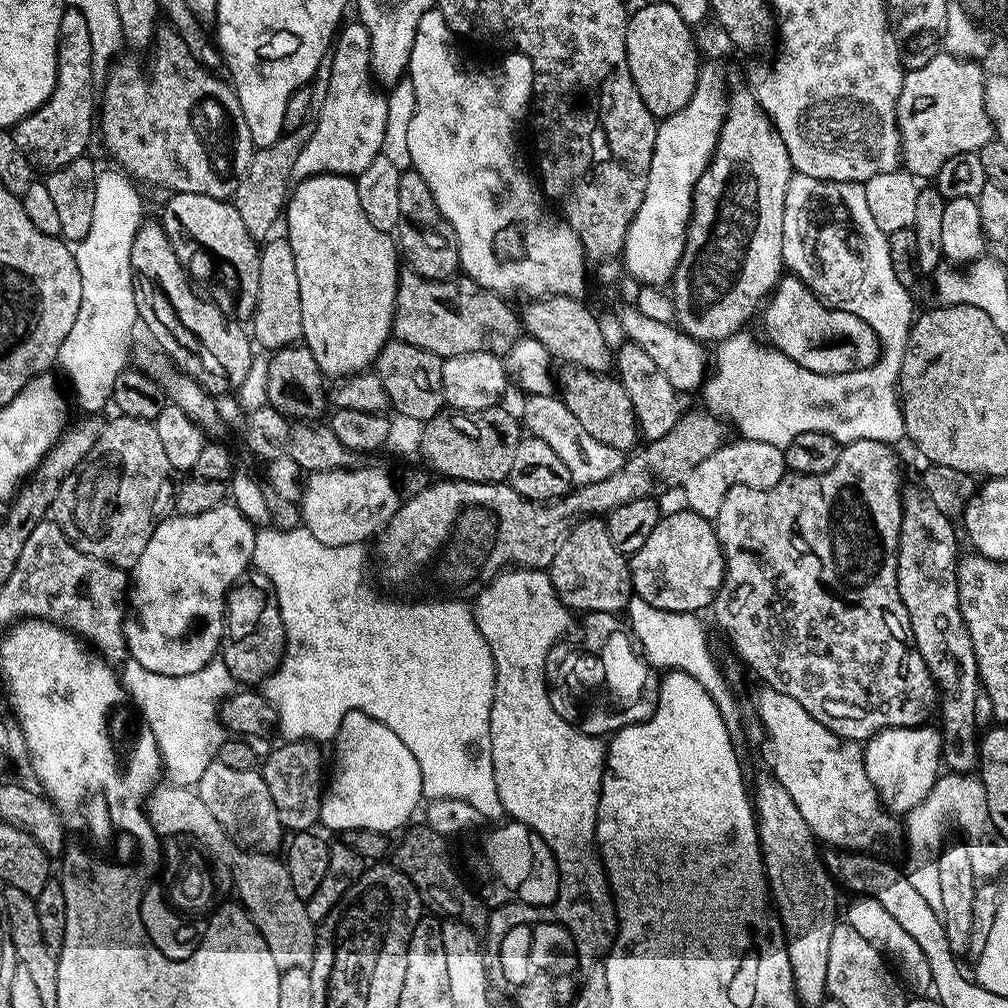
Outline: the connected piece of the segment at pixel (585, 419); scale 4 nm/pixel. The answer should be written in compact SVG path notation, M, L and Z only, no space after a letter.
M564 366L561 369L560 376L558 372L558 395L570 410L570 414L574 414L574 418L578 418L582 430L586 430L586 434L590 434L590 438L598 438L598 442L602 442L614 450L625 454L631 453L637 447L636 440L638 441L636 415L634 414L634 406L630 406L630 398L620 379L612 374L591 372L585 368Z

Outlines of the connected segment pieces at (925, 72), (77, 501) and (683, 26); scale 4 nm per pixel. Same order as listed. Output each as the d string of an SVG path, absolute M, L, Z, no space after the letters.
M943 50L937 52L937 56L930 57L925 64L918 65L913 72L911 69L905 75L896 107L902 164L917 178L935 178L938 170L942 170L943 164L949 158L954 158L954 154L979 152L982 146L986 146L986 142L994 139L992 119L986 110L986 72L979 68L976 60L965 60Z
M123 414L113 417L112 421L109 419L105 423L98 442L94 442L90 449L90 454L86 454L86 458L82 458L80 465L62 482L56 495L54 519L78 551L113 564L115 568L131 570L138 558L142 558L142 550L146 550L146 542L150 542L156 527L169 519L174 508L177 485L174 480L172 484L174 469L170 466L170 458L166 458L161 440L158 439L155 423Z
M663 2L644 4L628 18L626 30L626 58L630 66L630 78L638 86L646 110L657 118L672 116L690 98L696 89L702 55L695 48L696 40L692 37L693 25L686 23L674 6Z

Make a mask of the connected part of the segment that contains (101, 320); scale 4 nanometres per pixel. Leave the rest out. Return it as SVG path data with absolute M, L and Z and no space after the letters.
M101 171L96 177L94 222L90 222L90 234L74 248L78 274L82 278L82 306L56 355L58 368L68 375L77 402L88 414L109 407L114 382L118 382L118 374L126 367L124 351L128 348L132 327L138 324L130 246L134 246L134 234L138 234L145 219L144 204L136 189L139 187L123 171L115 171Z

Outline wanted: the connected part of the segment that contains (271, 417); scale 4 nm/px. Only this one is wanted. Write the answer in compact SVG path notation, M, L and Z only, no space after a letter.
M271 406L249 411L246 418L248 421L244 424L244 444L254 455L261 456L261 461L267 462L276 456L294 458L294 462L298 462L305 473L353 467L353 452L342 446L342 442L338 442L334 430L327 423L300 422L295 425L296 429L292 429L293 421Z

